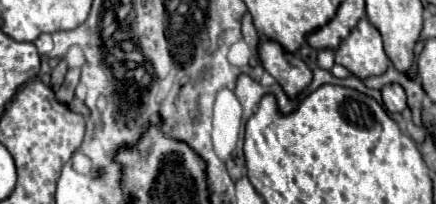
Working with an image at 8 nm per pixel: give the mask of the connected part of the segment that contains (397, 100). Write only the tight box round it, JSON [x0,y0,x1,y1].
[381,83,407,113]

